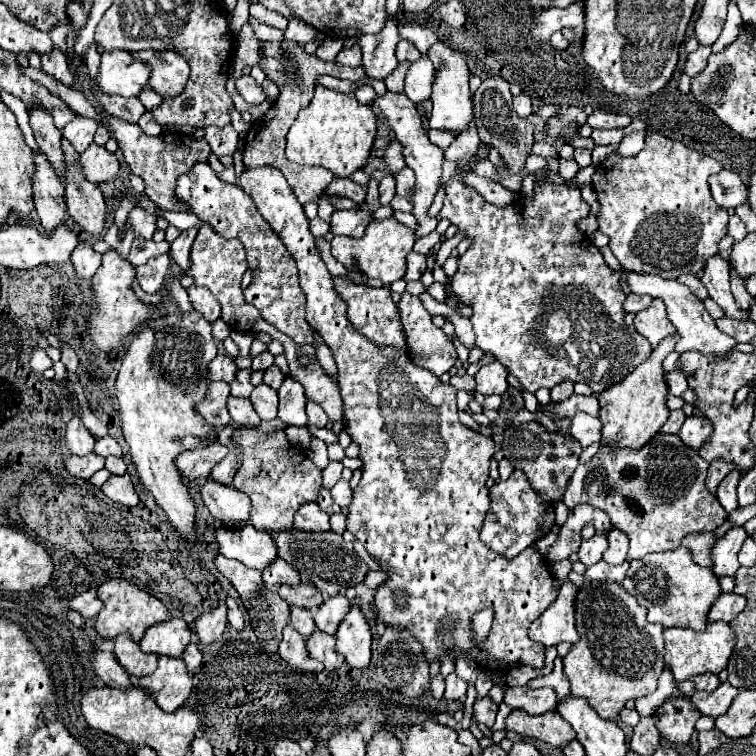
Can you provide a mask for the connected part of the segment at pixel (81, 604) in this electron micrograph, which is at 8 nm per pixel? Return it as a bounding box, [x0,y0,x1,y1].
[69,588,103,618]

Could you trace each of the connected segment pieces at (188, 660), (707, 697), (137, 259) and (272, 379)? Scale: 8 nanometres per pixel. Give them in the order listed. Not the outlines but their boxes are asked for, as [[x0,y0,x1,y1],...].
[[183,642,203,670],[691,682,739,718],[129,238,169,266],[263,364,285,390]]

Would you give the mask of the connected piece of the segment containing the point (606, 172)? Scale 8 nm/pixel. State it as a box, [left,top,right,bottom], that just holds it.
[593,132,729,278]

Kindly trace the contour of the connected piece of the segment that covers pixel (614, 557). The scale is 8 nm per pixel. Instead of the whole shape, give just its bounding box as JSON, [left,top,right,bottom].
[603,528,629,564]

